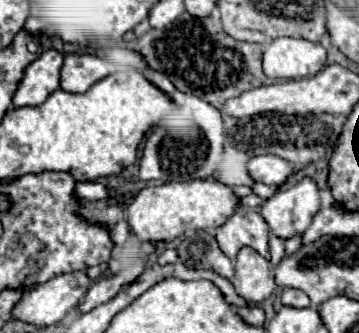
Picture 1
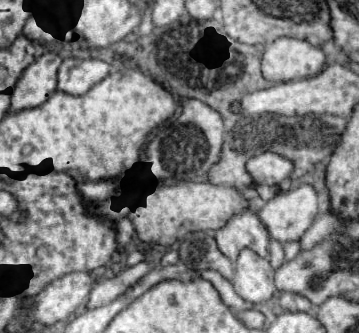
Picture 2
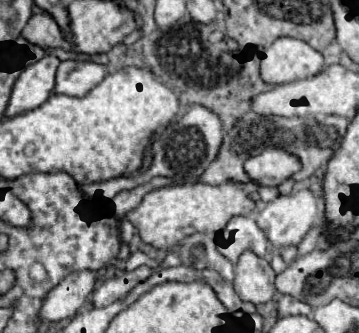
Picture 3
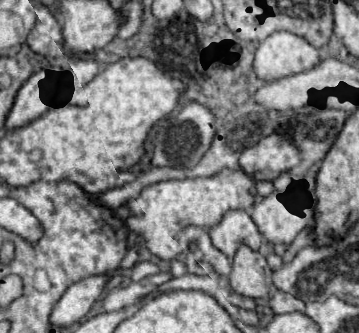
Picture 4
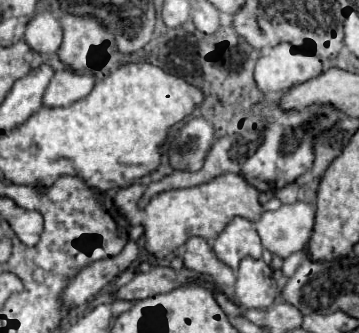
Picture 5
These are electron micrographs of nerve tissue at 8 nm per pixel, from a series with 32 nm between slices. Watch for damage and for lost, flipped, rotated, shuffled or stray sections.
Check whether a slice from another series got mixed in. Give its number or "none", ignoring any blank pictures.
none

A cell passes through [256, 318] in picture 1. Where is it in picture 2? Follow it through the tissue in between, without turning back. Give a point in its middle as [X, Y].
[253, 320]

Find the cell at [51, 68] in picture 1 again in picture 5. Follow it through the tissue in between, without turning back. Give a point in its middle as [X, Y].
[25, 99]

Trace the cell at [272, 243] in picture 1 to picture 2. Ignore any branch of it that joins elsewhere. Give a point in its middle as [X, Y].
[277, 252]

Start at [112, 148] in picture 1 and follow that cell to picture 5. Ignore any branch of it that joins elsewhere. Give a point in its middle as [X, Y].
[116, 135]

